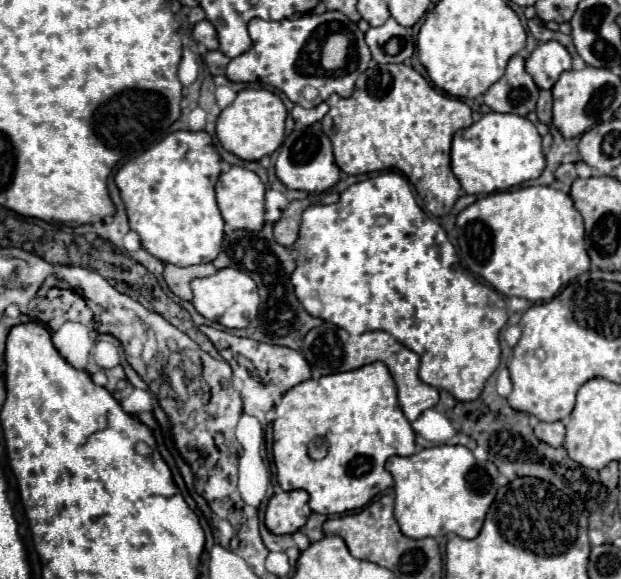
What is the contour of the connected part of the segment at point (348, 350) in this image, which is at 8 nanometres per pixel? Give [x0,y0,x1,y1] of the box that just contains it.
[302,323,438,423]

